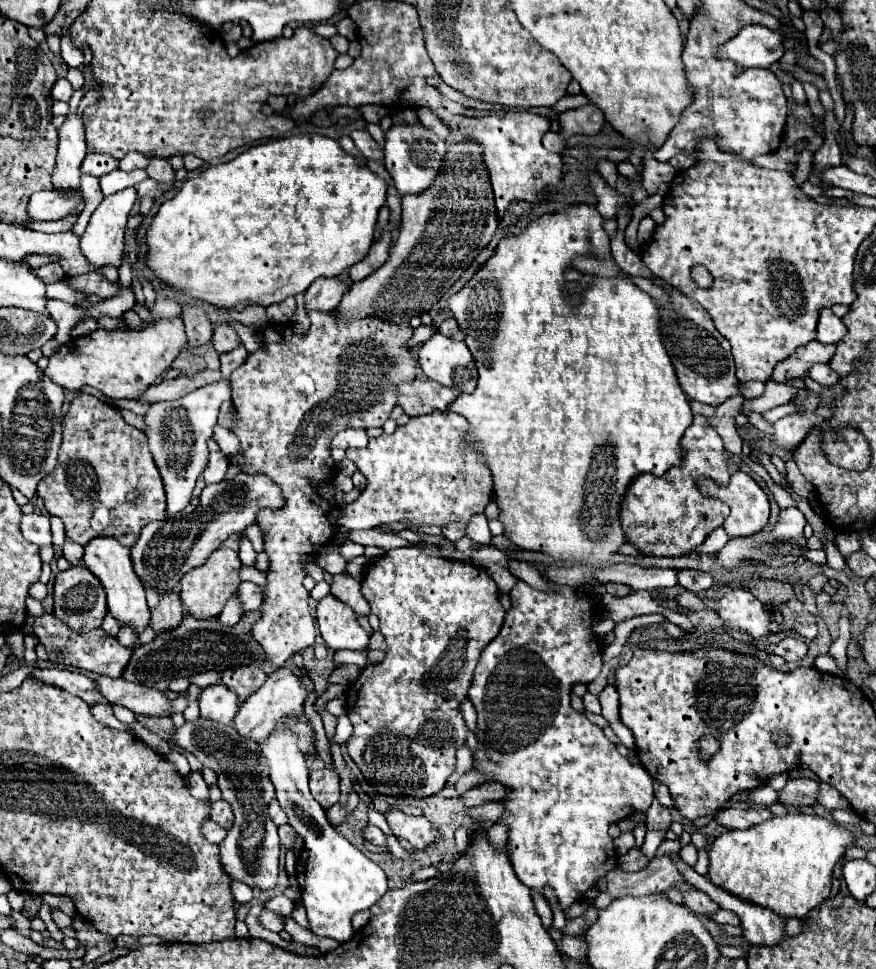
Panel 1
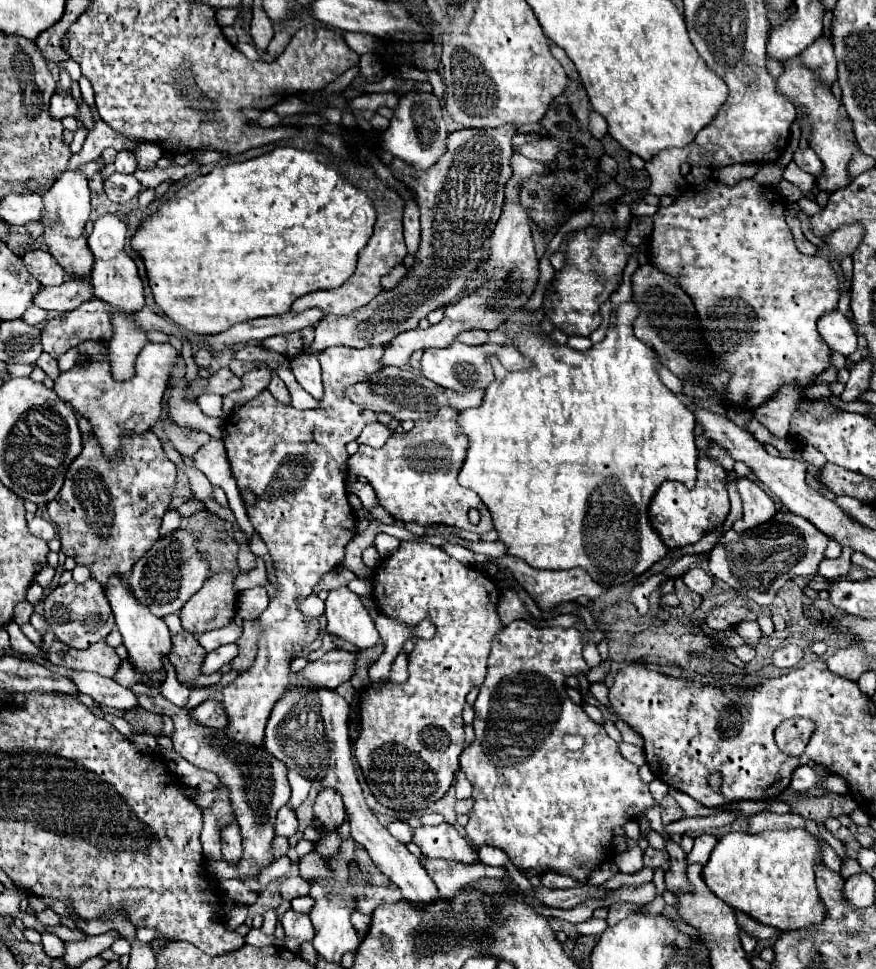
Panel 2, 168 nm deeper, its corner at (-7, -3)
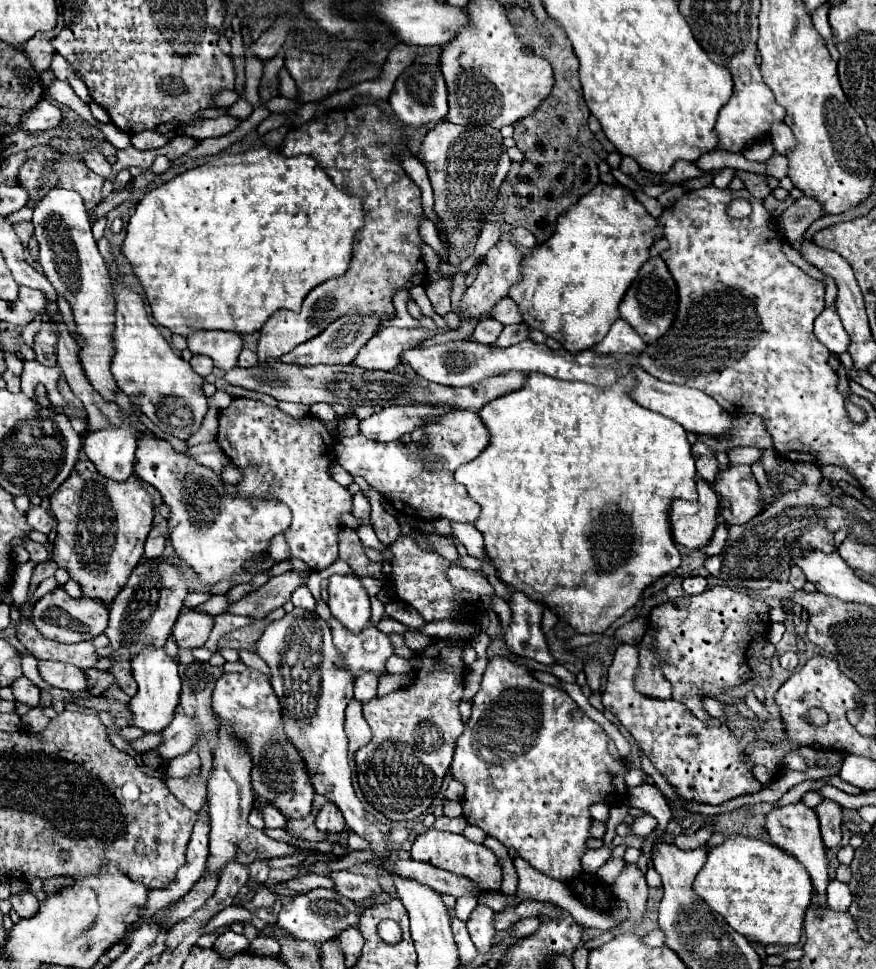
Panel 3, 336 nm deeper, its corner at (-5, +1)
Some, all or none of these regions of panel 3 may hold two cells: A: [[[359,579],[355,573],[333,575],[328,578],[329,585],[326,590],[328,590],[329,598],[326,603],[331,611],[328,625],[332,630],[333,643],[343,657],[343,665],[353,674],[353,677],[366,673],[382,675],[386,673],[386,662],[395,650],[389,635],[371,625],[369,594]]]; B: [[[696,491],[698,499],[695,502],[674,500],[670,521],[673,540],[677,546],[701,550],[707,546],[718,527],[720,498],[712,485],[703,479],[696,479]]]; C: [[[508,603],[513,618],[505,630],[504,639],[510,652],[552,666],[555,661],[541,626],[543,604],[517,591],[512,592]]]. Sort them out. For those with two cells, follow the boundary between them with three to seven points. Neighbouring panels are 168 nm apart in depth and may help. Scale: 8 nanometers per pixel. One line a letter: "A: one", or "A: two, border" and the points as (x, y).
A: two, border (331, 615), (355, 633), (370, 624)
B: one
C: one

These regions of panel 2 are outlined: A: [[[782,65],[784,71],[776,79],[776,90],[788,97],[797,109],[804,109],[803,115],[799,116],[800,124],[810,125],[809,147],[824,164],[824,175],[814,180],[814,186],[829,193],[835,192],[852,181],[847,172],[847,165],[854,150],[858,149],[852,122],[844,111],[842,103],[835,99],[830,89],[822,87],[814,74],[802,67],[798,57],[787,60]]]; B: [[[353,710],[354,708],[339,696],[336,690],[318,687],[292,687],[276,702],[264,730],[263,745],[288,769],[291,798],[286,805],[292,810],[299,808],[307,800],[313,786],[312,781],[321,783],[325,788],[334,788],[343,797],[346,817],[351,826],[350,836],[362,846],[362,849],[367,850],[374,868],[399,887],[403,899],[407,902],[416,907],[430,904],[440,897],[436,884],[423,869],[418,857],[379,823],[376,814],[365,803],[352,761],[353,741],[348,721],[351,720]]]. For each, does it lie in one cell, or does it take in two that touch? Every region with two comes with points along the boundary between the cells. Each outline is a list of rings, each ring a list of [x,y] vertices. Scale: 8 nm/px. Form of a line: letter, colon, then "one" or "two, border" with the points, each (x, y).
A: one
B: two, border (288, 769), (294, 769), (311, 781)

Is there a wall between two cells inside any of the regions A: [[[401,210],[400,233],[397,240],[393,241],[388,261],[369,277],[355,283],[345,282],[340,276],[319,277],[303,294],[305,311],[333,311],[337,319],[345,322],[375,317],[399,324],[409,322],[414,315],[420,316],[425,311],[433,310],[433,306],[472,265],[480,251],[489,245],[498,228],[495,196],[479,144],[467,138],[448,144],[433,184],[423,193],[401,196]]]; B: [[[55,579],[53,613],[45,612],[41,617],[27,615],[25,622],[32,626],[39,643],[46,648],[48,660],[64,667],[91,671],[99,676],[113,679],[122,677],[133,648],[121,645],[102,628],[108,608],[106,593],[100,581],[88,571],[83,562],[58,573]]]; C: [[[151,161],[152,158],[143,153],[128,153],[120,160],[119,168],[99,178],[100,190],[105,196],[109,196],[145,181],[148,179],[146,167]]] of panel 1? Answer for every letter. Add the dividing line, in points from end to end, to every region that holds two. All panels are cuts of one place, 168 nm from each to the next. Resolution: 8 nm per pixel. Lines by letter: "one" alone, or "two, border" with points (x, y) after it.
A: two, border (352, 283), (341, 297), (333, 310)
B: two, border (51, 614), (59, 618), (75, 633), (101, 627)
C: two, border (119, 169), (128, 171), (142, 168), (145, 170)

